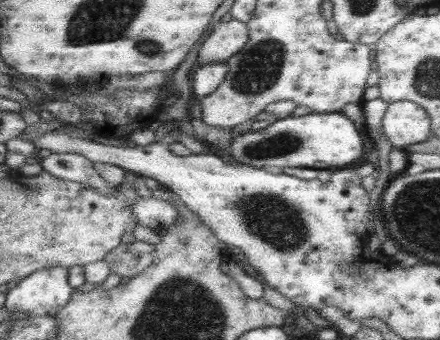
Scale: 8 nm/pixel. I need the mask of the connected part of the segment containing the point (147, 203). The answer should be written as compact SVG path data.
M140 198L133 202L131 206L131 215L136 224L149 229L167 229L177 221L177 210L173 203L155 200L155 198Z

